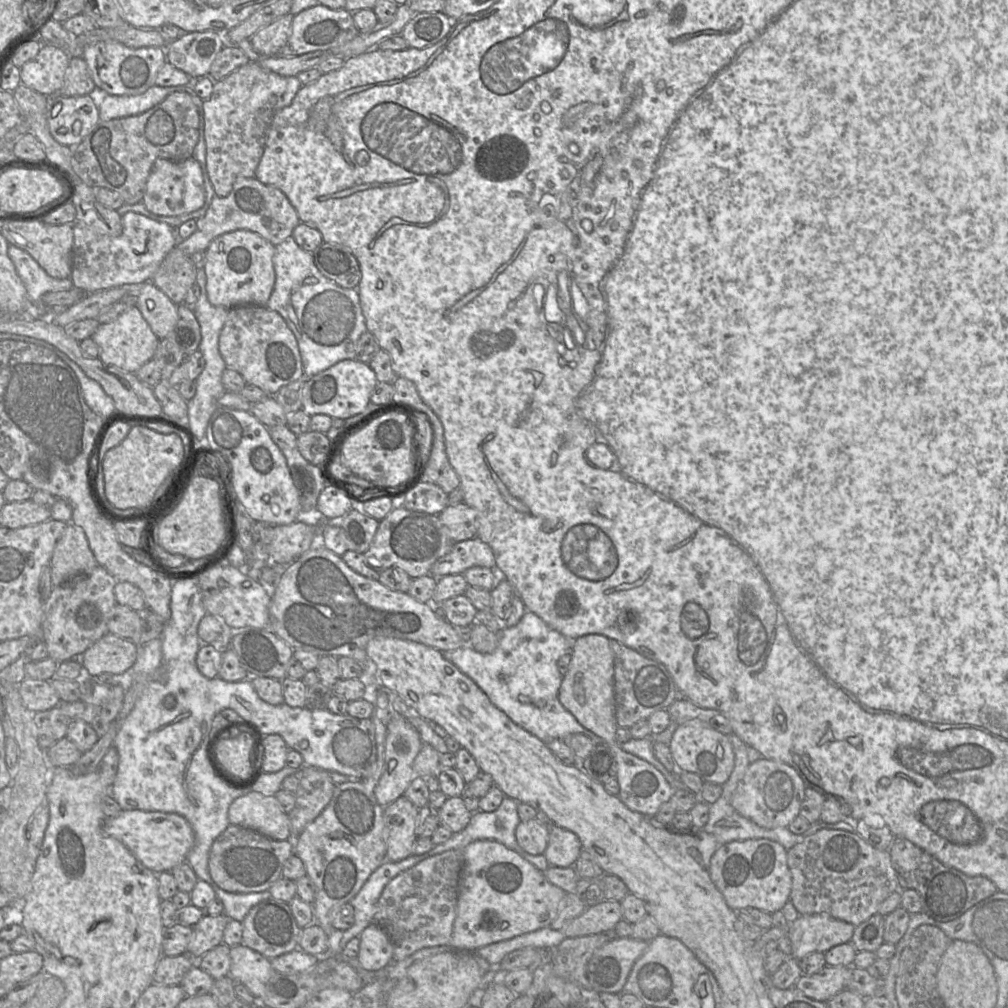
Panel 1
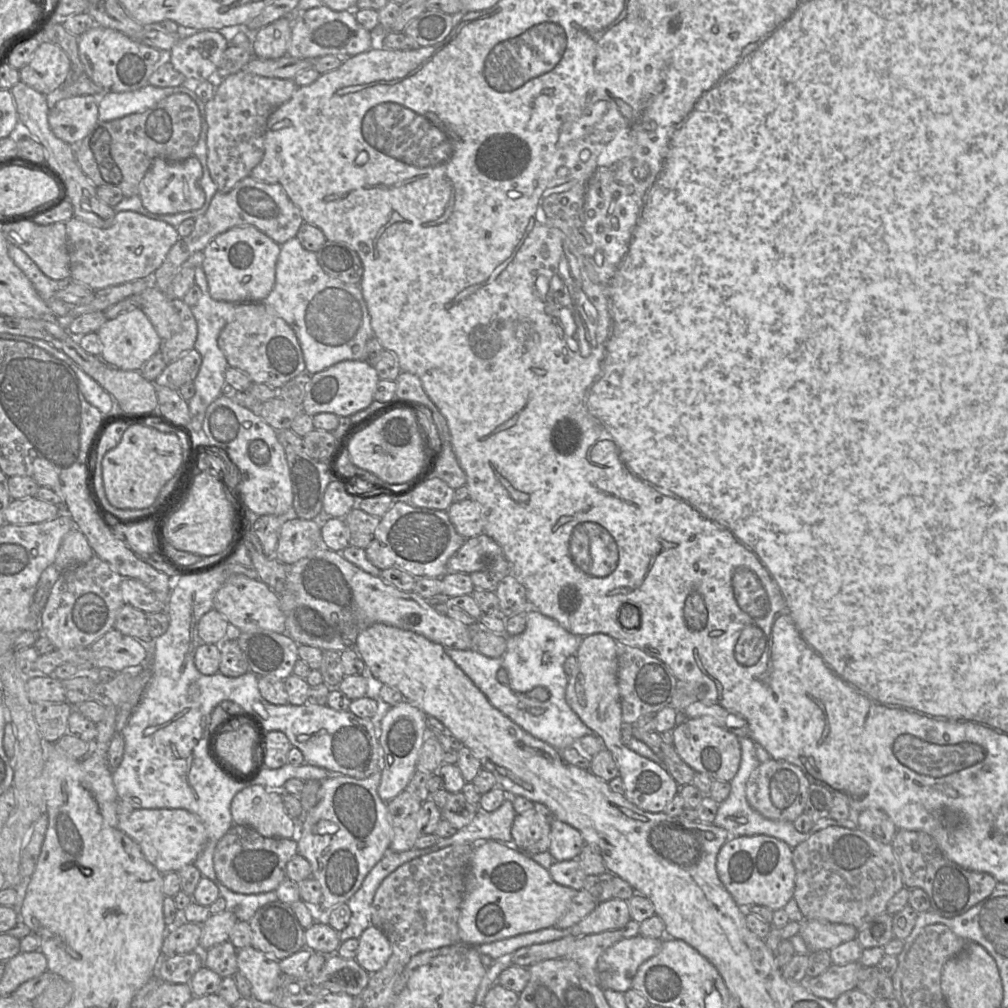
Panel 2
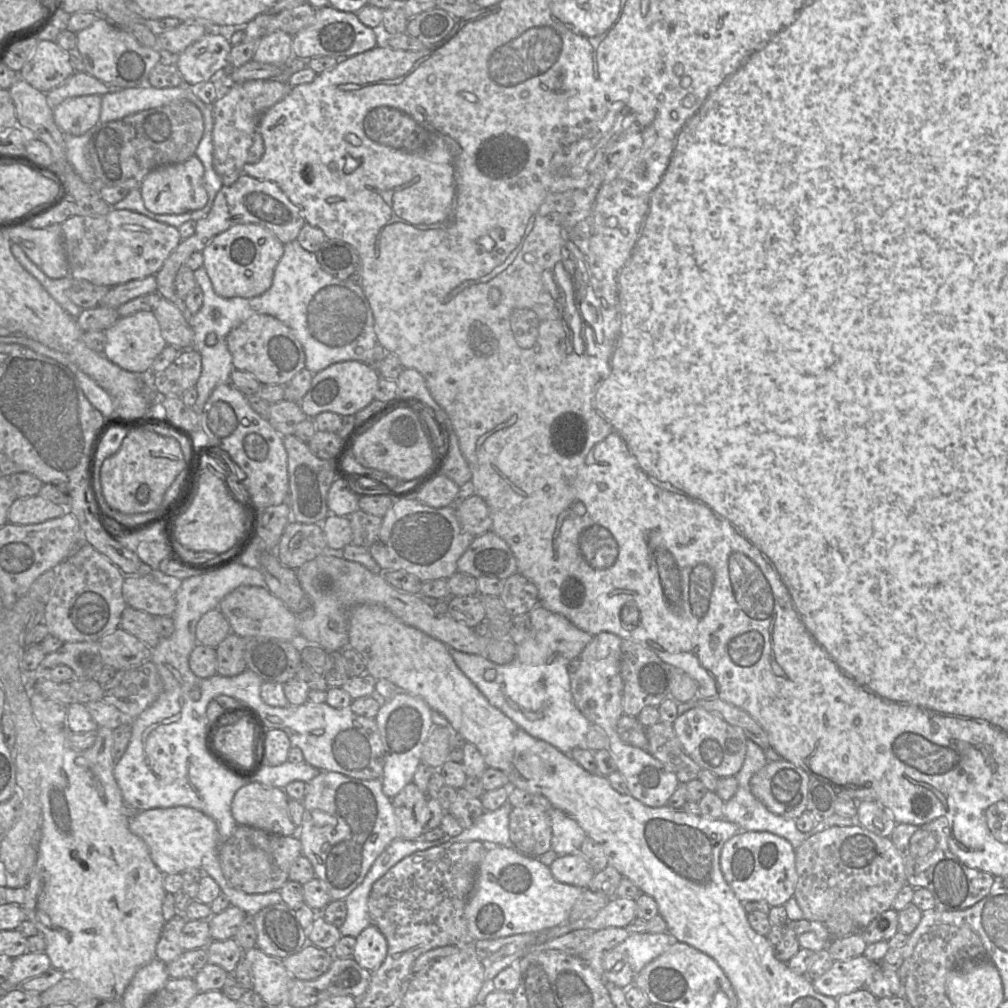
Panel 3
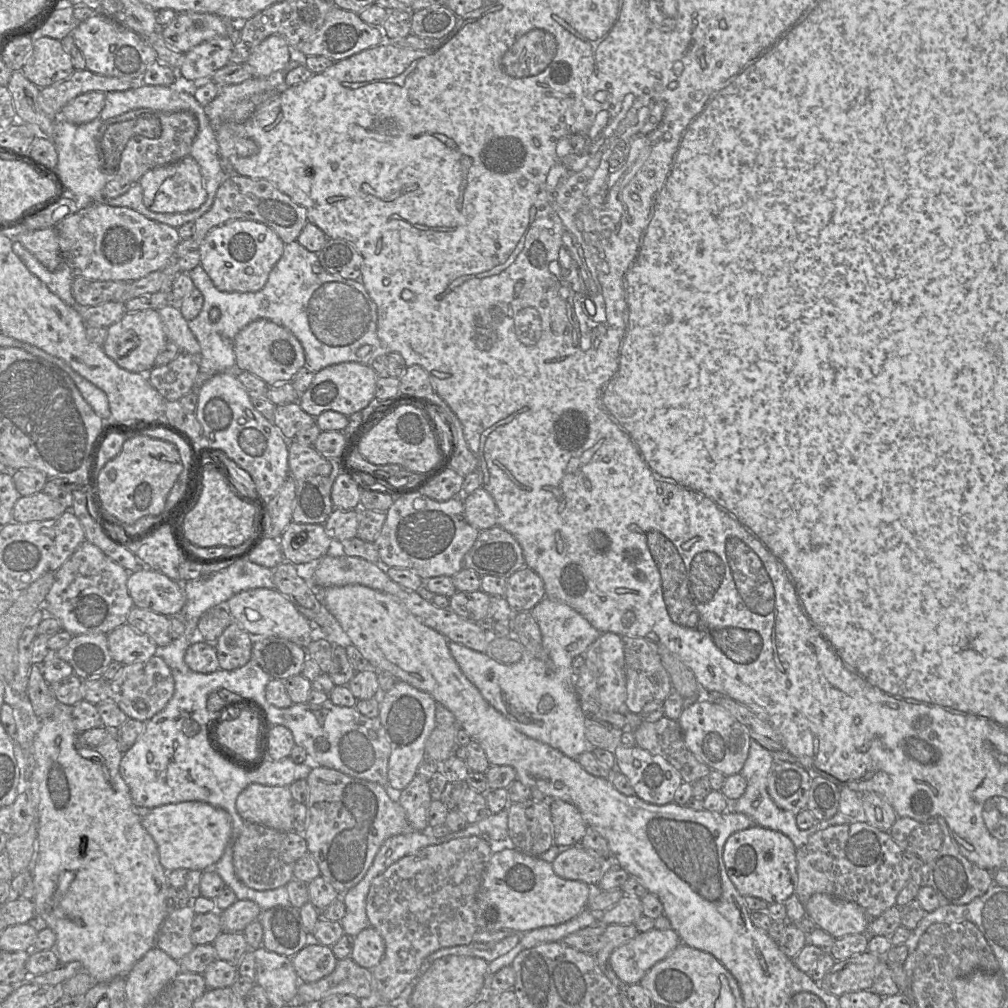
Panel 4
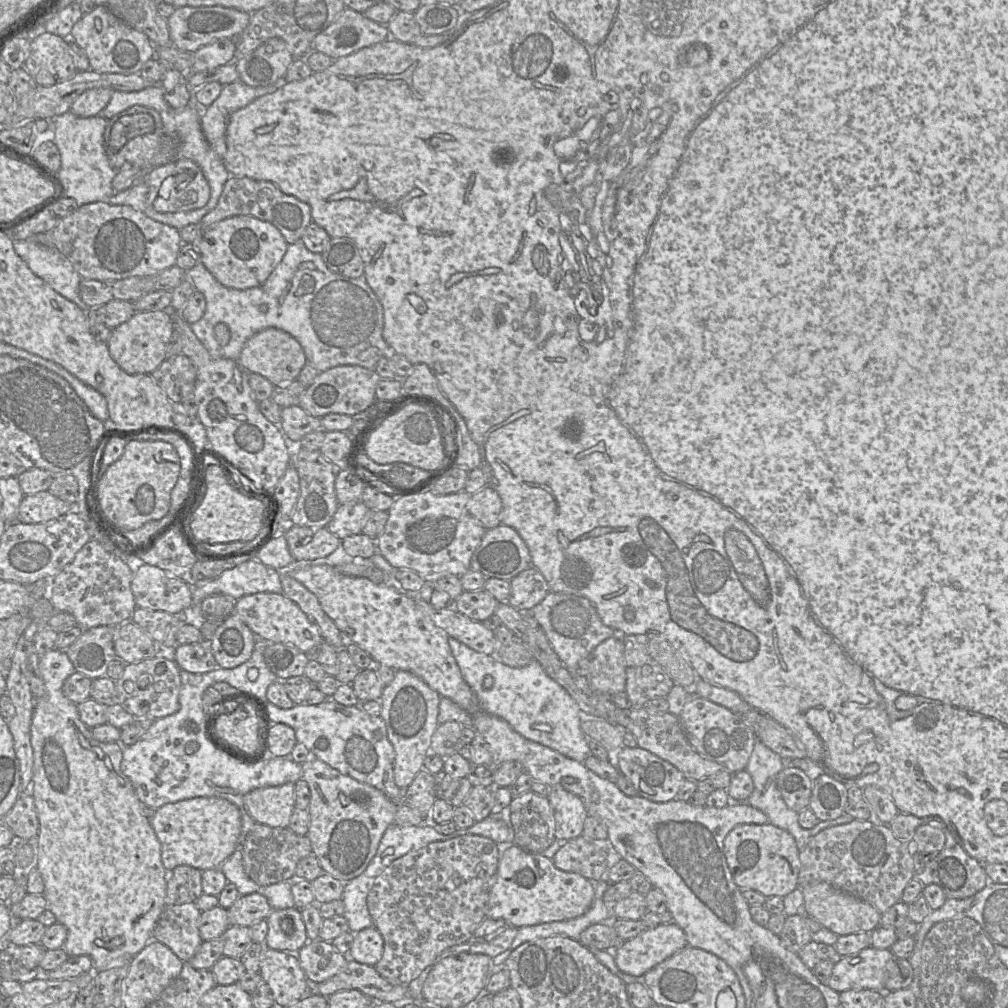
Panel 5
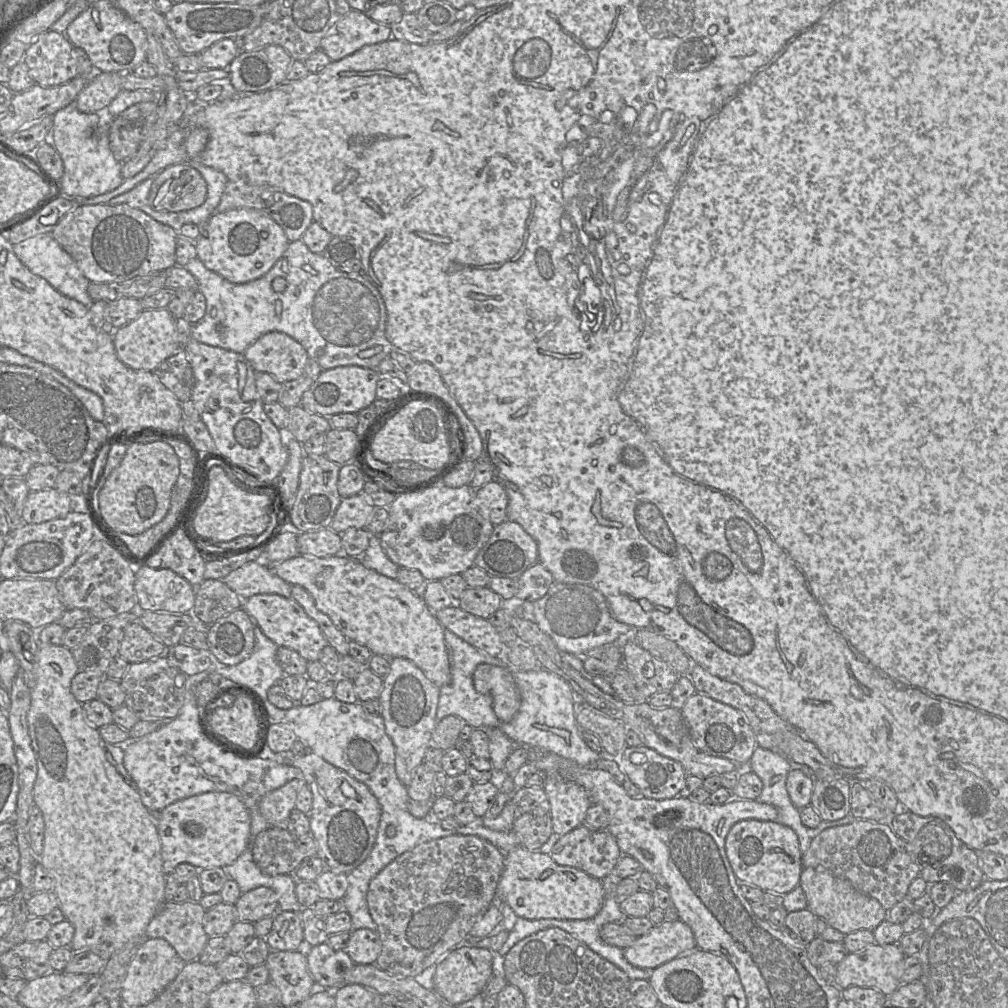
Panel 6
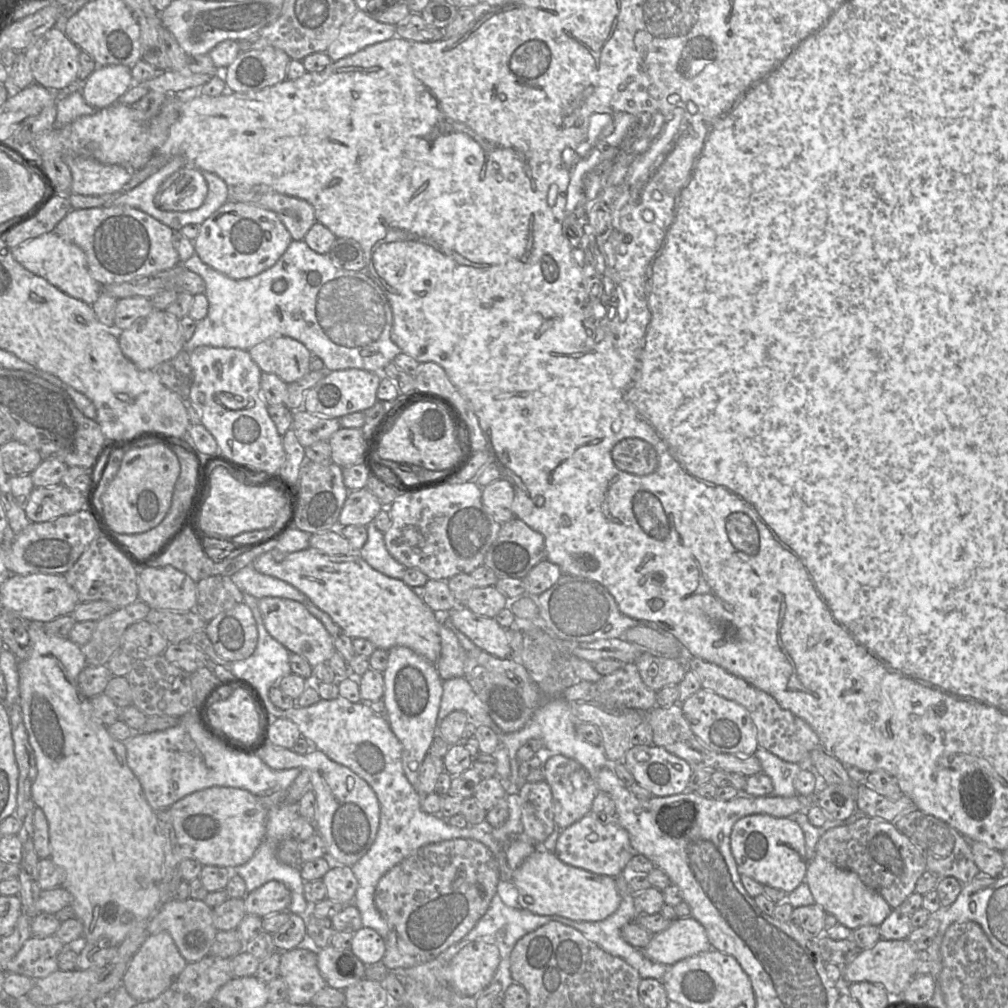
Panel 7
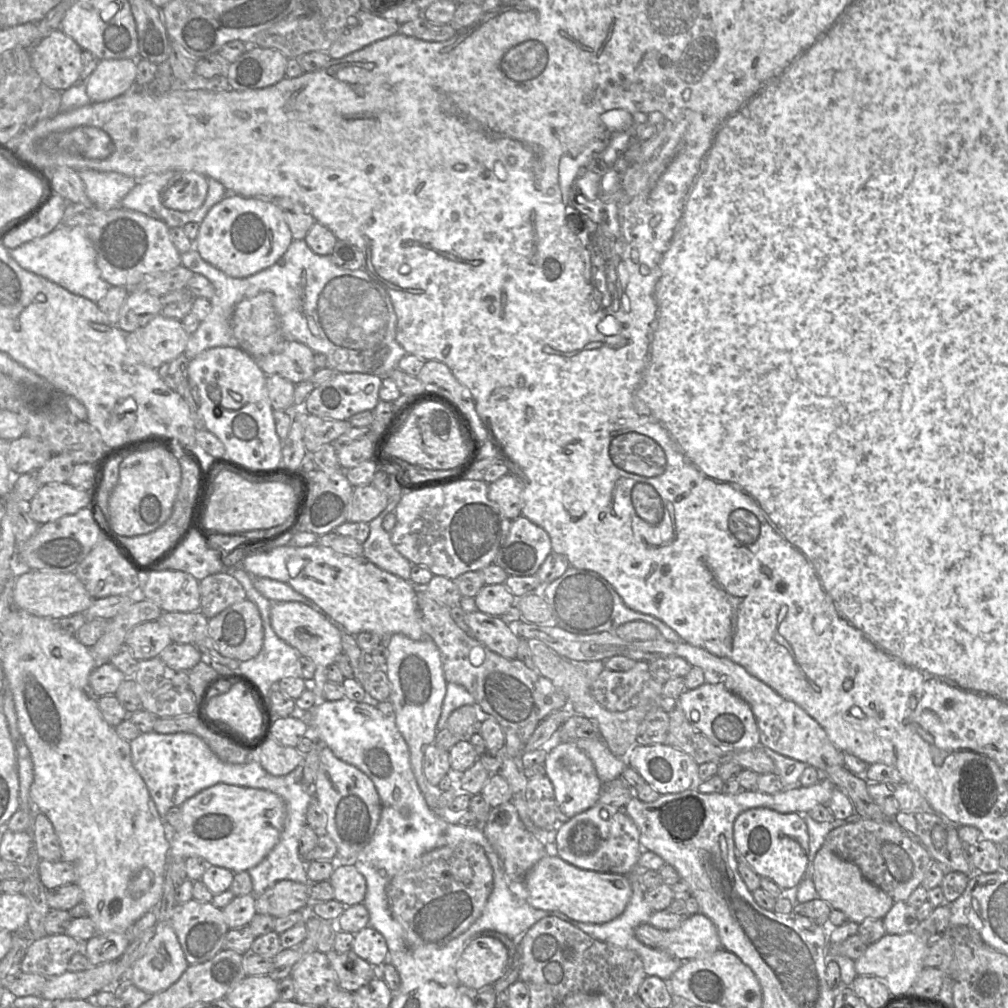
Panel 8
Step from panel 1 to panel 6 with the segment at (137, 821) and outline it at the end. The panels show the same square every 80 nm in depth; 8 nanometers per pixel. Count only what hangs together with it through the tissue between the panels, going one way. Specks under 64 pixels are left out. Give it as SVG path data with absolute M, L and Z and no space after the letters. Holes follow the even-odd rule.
M205 792L161 810L158 832L166 876L181 863L190 863L199 869L226 867L250 846L251 816L245 804L233 793Z

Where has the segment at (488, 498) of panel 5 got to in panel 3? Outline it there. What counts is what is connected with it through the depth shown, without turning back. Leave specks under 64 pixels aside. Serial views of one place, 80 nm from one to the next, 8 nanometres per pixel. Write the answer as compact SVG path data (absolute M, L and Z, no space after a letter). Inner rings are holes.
M478 494L458 500L453 506L463 530L467 533L477 537L491 531L492 518L489 507Z

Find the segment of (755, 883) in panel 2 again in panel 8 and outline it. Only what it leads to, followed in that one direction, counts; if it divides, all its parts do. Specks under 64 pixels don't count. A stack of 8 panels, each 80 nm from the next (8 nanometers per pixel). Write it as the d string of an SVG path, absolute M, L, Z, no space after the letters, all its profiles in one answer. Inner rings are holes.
M768 808L747 810L734 822L734 843L740 859L744 859L760 877L773 880L782 890L797 887L804 879L809 835L800 814L781 814Z

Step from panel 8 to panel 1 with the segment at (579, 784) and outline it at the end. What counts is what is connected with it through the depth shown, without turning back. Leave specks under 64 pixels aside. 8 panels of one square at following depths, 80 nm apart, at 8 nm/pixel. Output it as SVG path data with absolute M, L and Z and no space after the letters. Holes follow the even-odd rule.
M557 825L551 827L549 842L543 853L550 866L572 867L581 851L582 844L575 833Z

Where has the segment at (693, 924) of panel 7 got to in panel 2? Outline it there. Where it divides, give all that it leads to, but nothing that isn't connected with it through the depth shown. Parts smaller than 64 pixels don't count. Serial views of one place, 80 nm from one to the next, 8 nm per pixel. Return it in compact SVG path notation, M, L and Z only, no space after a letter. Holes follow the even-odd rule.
M637 935L607 948L597 962L598 986L621 993L632 988L638 968L659 952L662 941Z

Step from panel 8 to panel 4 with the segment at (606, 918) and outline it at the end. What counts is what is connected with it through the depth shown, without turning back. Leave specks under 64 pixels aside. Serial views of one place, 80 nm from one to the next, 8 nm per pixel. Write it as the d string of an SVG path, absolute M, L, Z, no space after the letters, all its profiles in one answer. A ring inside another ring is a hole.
M509 844L493 845L493 852L477 896L477 931L512 929L529 932L563 924L587 908L594 892L601 891L597 885L557 876L551 863L539 856L527 855Z

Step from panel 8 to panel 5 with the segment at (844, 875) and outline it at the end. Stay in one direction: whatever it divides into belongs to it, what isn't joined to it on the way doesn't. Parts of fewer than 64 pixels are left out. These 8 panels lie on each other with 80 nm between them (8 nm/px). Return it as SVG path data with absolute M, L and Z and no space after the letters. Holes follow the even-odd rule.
M826 882L808 885L803 889L806 915L817 920L824 928L838 936L867 932L880 925L882 914L871 904L835 889Z

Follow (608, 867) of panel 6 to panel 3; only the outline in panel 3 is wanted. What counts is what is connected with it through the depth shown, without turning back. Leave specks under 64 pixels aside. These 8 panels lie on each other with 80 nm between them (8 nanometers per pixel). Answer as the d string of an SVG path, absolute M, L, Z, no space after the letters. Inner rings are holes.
M579 852L558 856L551 864L550 870L558 882L583 889L588 888L596 873Z

